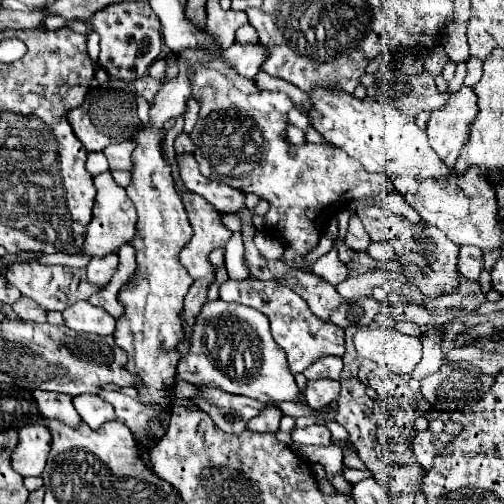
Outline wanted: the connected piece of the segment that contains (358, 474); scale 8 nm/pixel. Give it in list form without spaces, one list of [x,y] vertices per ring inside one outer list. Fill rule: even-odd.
[[[348,467],[343,468],[342,474],[345,475],[345,480],[352,485],[359,482],[359,479],[363,481],[365,477],[373,477],[373,473],[371,473],[371,471],[367,471],[367,469],[365,469],[365,471],[361,471],[361,469],[358,470]]]

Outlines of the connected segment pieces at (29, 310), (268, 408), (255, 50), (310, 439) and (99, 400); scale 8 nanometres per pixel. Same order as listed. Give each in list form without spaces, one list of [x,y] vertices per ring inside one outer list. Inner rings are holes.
[[[21,297],[19,303],[13,305],[15,313],[25,319],[25,321],[33,321],[33,323],[45,323],[47,321],[47,311],[33,301],[33,299],[27,299],[27,297]]]
[[[265,405],[259,415],[255,415],[253,419],[249,419],[247,429],[251,429],[251,431],[261,431],[261,433],[265,433],[265,431],[275,433],[275,431],[279,429],[281,417],[283,417],[283,413],[281,413],[279,407],[275,407],[275,405]]]
[[[233,43],[223,51],[223,57],[233,63],[233,67],[239,71],[239,75],[253,79],[259,71],[263,61],[267,59],[269,51],[261,43]]]
[[[311,425],[311,427],[295,427],[291,431],[291,439],[301,445],[331,445],[331,433],[325,425]]]
[[[97,393],[75,395],[75,397],[73,397],[73,405],[75,405],[77,413],[81,415],[81,419],[83,419],[91,429],[99,429],[103,423],[115,419],[115,411],[113,411],[111,403],[107,403],[107,401],[105,401],[103,397],[99,397]]]

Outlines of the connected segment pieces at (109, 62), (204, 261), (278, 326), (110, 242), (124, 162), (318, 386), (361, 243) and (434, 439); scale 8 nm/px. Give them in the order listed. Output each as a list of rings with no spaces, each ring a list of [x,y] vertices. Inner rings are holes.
[[[145,1],[115,3],[115,5],[99,11],[99,15],[95,15],[95,19],[89,19],[87,23],[91,23],[101,37],[99,65],[113,79],[135,81],[135,79],[143,77],[143,73],[149,69],[149,65],[161,55],[161,45],[163,45],[161,23],[159,23],[157,15],[151,11],[151,5]]]
[[[181,193],[181,197],[193,227],[193,239],[183,249],[183,267],[194,280],[204,279],[212,284],[215,271],[209,261],[209,253],[219,247],[223,249],[231,237],[231,231],[223,225],[221,213],[203,197],[195,193]]]
[[[243,279],[243,281],[225,281],[219,287],[219,297],[223,301],[237,301],[241,305],[253,307],[267,315],[271,323],[271,335],[275,343],[287,353],[291,373],[303,373],[315,359],[327,357],[327,355],[337,355],[341,357],[345,353],[345,333],[343,329],[325,323],[319,319],[305,303],[303,297],[299,297],[295,291],[281,283],[271,283],[271,281],[257,281],[257,279]]]
[[[109,171],[95,177],[95,187],[97,187],[97,197],[93,205],[93,219],[87,227],[87,237],[85,237],[81,255],[105,257],[109,253],[119,251],[119,247],[125,245],[131,239],[131,235],[135,233],[135,207],[131,199],[127,199],[125,189],[115,183]]]
[[[125,141],[125,143],[115,143],[111,147],[105,147],[103,153],[105,153],[111,169],[129,171],[131,169],[131,151],[133,149],[135,149],[135,143],[133,141]]]
[[[309,379],[305,387],[305,403],[311,409],[325,409],[339,397],[339,383],[335,379]]]
[[[357,215],[351,217],[351,225],[349,225],[349,231],[347,231],[347,237],[345,237],[345,243],[349,249],[353,251],[367,251],[371,239],[363,227],[363,223],[359,221]]]
[[[429,429],[427,431],[419,431],[411,443],[411,449],[419,461],[419,465],[427,471],[435,459],[435,455],[439,455],[445,447],[447,437],[445,435],[433,435]]]

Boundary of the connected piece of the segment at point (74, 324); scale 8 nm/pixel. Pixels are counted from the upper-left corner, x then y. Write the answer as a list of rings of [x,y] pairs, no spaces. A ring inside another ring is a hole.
[[[77,301],[75,305],[67,307],[63,311],[65,325],[73,331],[83,333],[95,333],[95,335],[113,335],[115,331],[115,319],[103,309],[95,307],[89,301]]]

